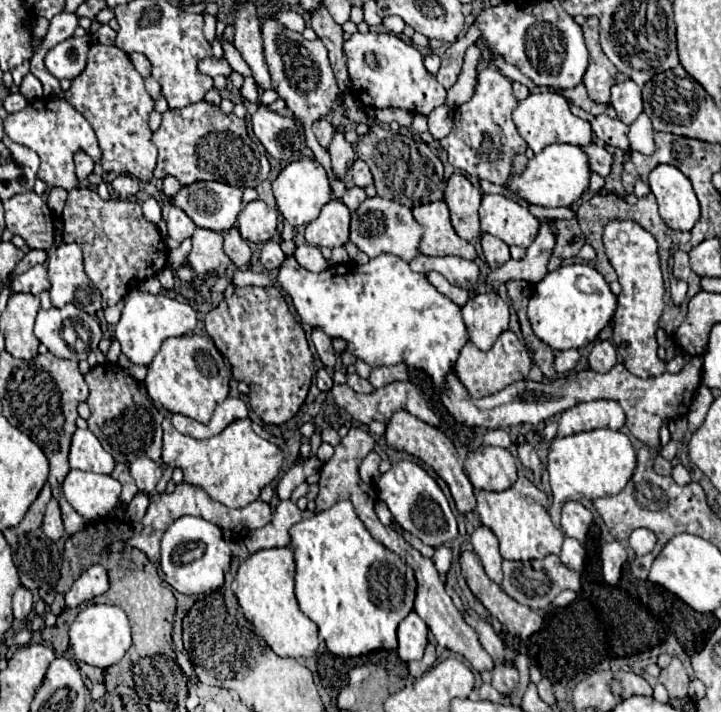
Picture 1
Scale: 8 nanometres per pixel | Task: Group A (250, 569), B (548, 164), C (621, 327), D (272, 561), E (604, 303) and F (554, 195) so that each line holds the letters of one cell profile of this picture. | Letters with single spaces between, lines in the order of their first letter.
A D
B F
C
E

